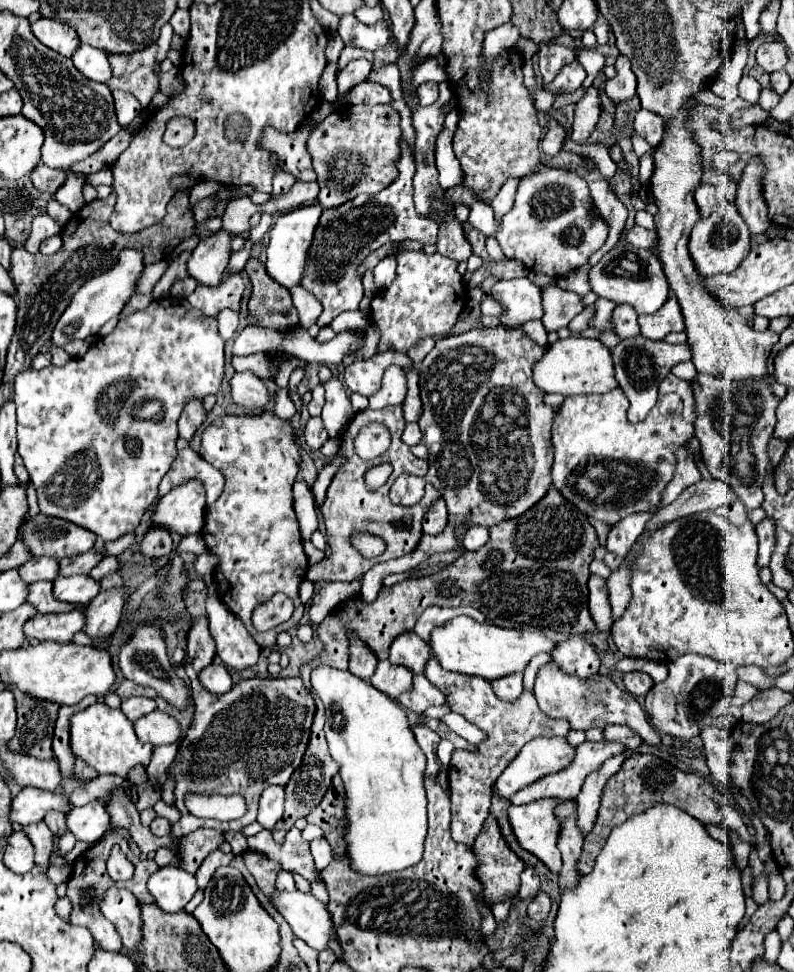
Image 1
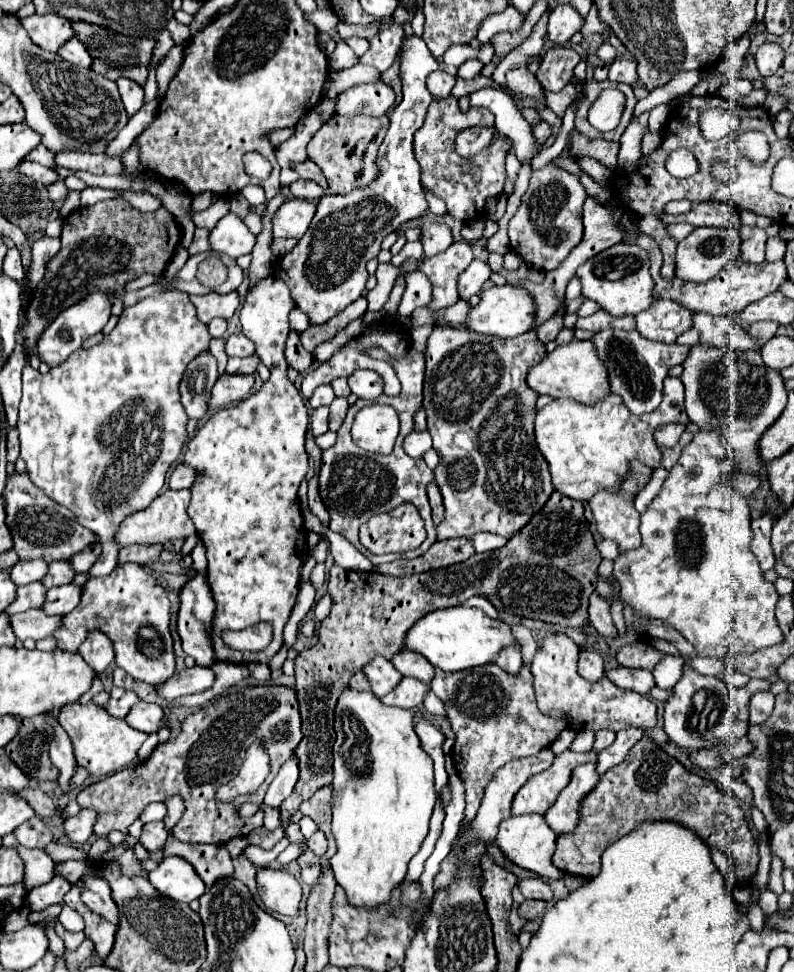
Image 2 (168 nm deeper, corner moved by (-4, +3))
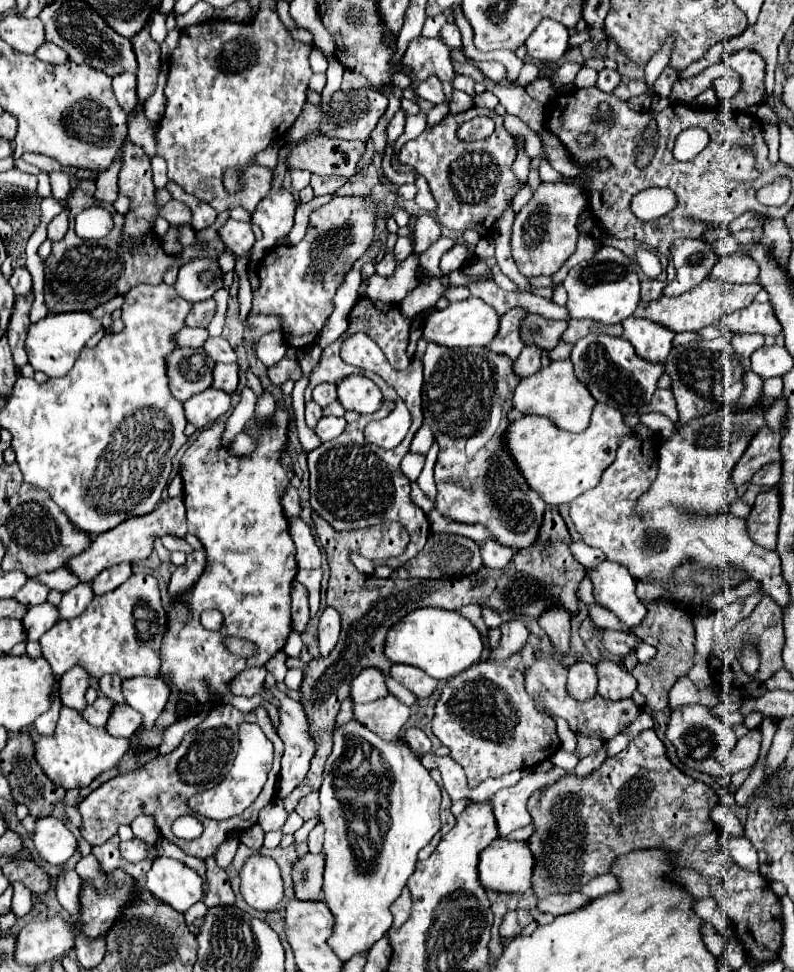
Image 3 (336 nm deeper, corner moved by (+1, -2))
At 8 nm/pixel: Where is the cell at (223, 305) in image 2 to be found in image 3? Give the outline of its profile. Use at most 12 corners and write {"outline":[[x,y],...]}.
{"outline":[[215,299],[193,303],[185,325],[205,329],[215,317]]}

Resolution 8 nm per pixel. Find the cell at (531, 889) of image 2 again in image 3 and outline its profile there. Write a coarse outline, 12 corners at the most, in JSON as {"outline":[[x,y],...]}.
{"outline":[[583,893],[549,895],[539,911],[565,915],[591,903]]}

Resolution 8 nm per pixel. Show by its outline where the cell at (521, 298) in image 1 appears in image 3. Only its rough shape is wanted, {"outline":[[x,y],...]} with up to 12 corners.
{"outline":[[481,299],[449,303],[423,327],[427,343],[485,347],[499,315]]}

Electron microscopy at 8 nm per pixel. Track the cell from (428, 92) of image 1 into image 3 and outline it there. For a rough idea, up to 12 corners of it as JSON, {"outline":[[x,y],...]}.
{"outline":[[437,77],[425,79],[417,87],[417,95],[443,103],[445,93]]}

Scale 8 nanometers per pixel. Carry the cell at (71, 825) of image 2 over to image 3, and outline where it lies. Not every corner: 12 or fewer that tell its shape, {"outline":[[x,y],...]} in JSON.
{"outline":[[55,817],[37,819],[33,845],[51,865],[77,851],[75,835]]}

